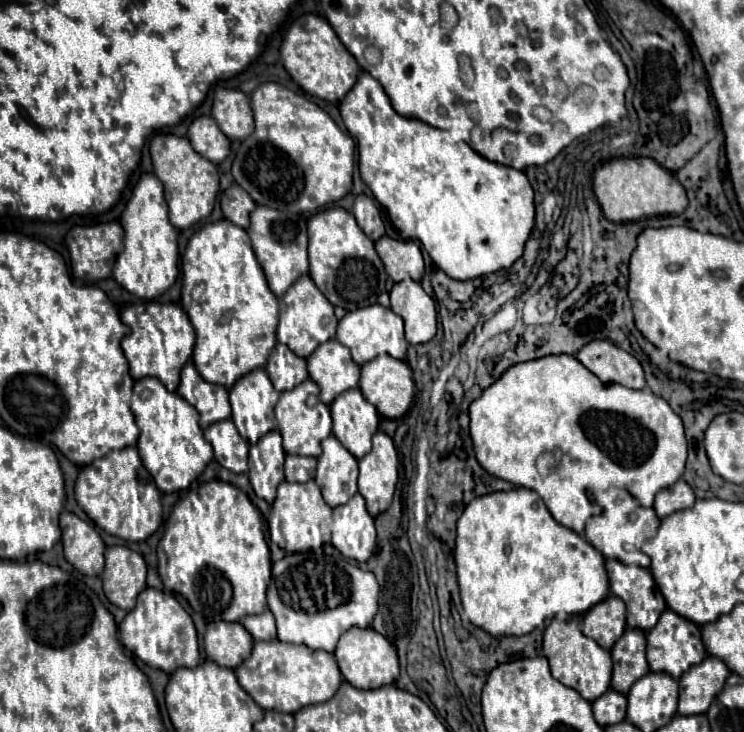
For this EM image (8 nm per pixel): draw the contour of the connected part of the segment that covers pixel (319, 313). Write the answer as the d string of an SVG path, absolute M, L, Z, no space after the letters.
M302 276L292 284L292 288L279 299L279 308L276 338L300 358L308 358L322 342L328 342L336 336L338 320L334 316L334 306L324 298L324 294L320 294L320 290L316 290L316 284L310 276Z

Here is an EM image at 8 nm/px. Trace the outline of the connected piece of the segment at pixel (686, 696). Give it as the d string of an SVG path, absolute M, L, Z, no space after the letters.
M712 656L692 666L692 670L688 670L688 674L680 678L678 714L706 714L728 676L728 666Z

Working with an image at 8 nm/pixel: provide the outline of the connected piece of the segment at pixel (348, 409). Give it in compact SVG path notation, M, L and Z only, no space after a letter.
M360 388L346 390L332 402L332 434L354 456L362 458L370 450L370 440L378 432L380 416L376 408L360 394Z

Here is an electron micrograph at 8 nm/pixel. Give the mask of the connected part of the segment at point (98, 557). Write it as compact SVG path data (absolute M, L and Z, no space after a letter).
M64 510L60 514L60 530L62 530L62 546L64 558L72 564L80 574L100 576L104 570L104 542L96 528L76 514Z

